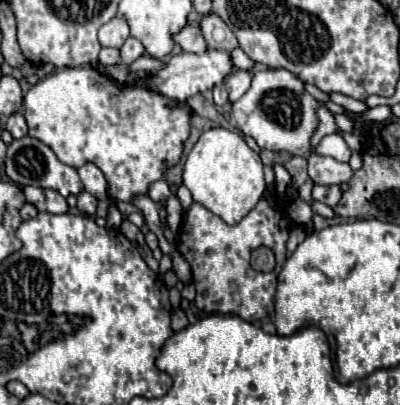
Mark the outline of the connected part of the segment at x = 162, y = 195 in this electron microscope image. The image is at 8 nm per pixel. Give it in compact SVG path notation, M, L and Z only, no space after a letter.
M155 181L155 183L151 183L149 185L149 191L147 191L147 195L157 203L157 201L161 201L161 199L167 199L169 195L171 195L171 191L169 191L169 185L167 185L167 181Z

